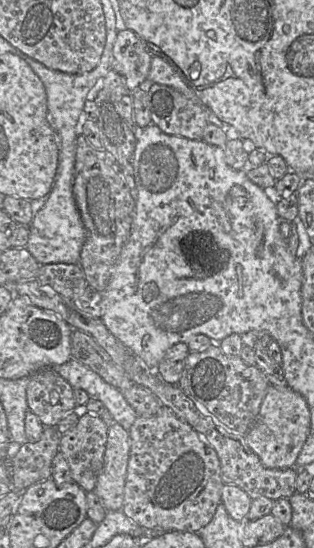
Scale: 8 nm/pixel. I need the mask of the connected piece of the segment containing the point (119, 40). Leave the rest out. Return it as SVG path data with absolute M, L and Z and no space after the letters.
M131 29L118 32L114 42L111 69L126 80L128 93L133 93L149 80L151 52L146 42Z

